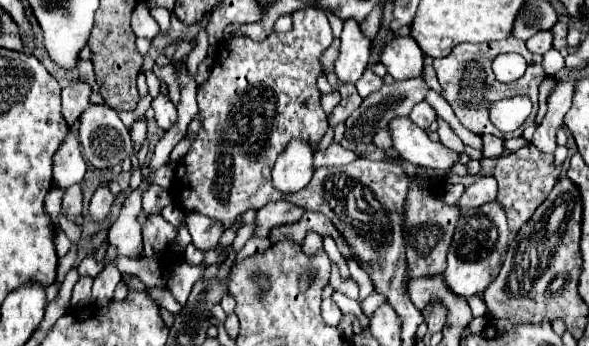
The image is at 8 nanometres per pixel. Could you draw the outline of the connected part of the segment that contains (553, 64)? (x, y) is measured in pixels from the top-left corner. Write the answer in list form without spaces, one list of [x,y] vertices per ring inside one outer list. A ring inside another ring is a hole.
[[[552,48],[550,52],[544,54],[544,68],[546,68],[548,76],[558,72],[562,66],[564,66],[564,58],[562,58],[562,54],[556,48]]]

